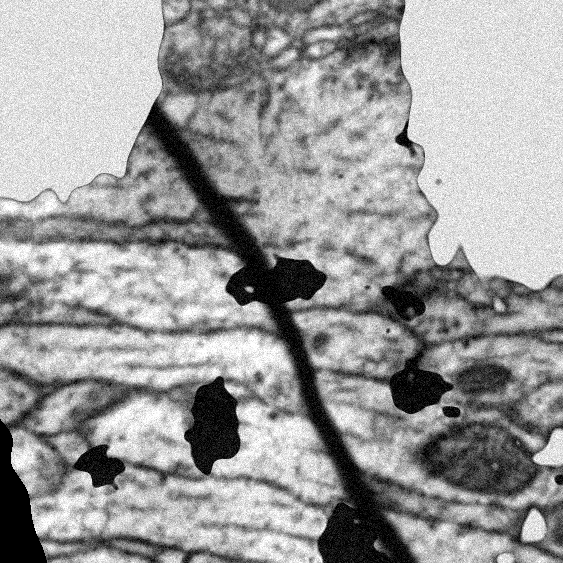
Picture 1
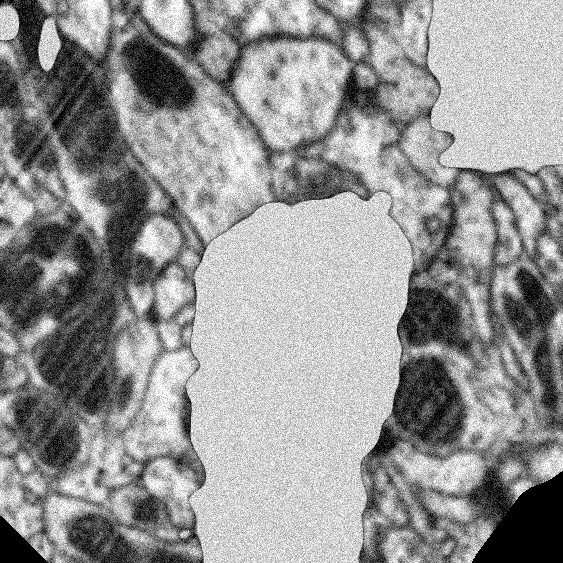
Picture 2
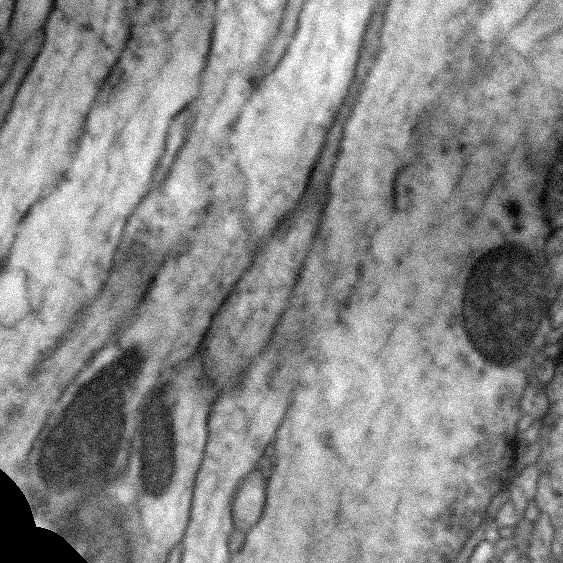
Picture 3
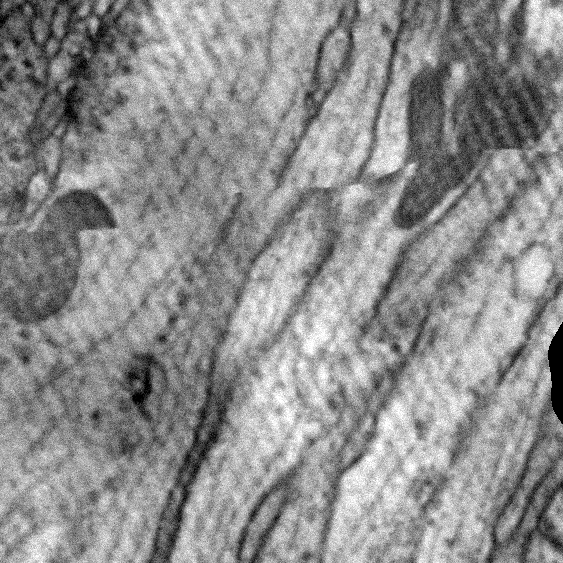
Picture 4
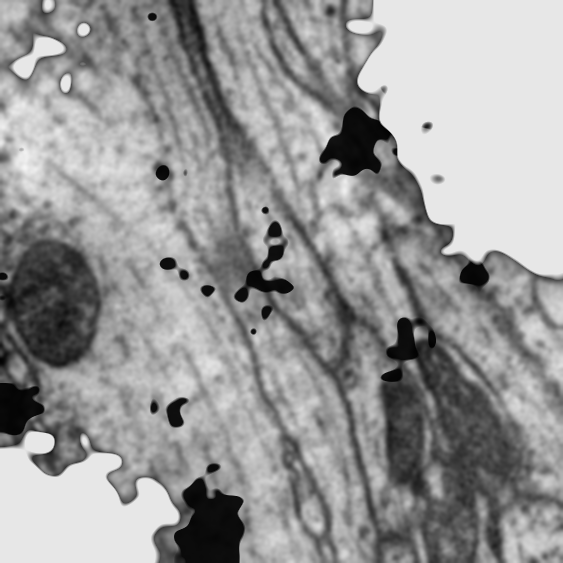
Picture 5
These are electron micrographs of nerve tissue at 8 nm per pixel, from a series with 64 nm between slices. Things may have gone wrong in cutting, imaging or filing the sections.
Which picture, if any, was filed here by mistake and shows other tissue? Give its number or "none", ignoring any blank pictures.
2

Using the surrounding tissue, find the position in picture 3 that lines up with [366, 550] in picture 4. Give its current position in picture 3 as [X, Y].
[172, 18]

